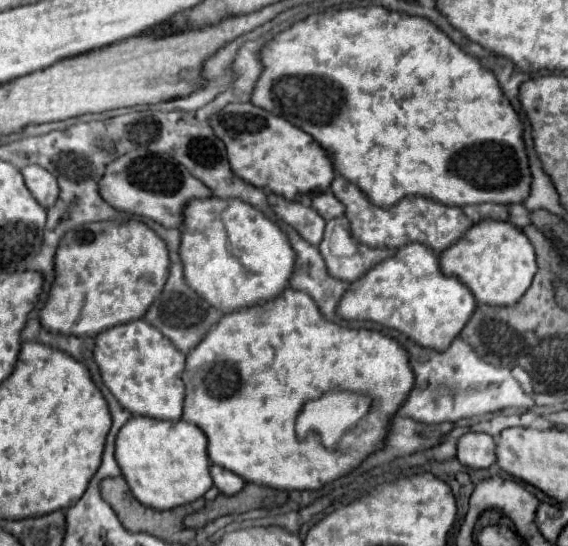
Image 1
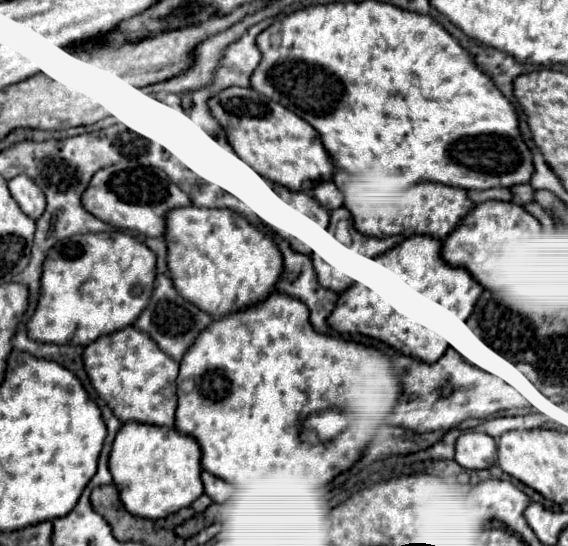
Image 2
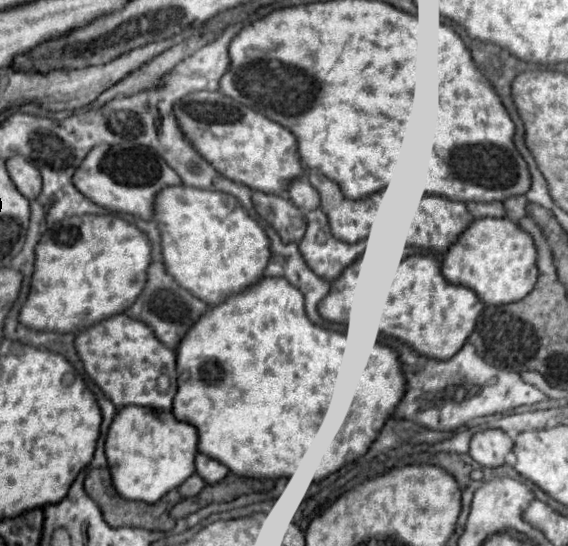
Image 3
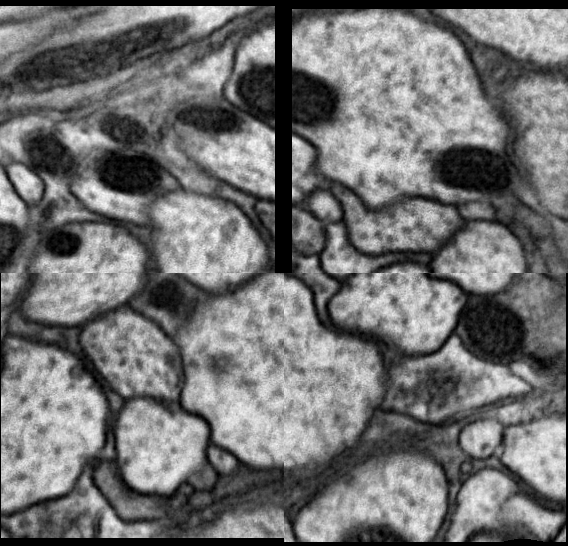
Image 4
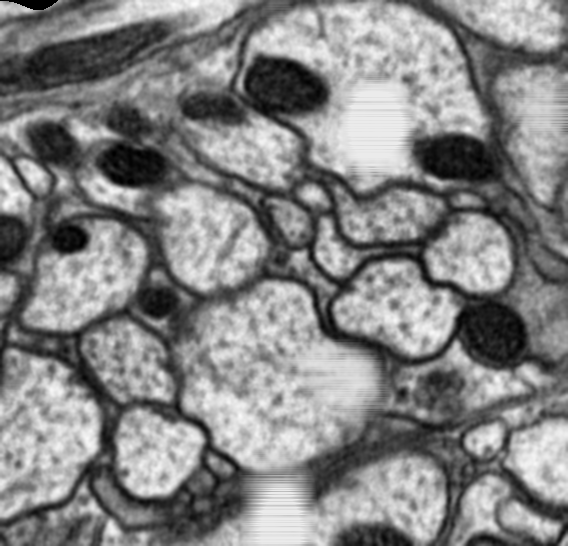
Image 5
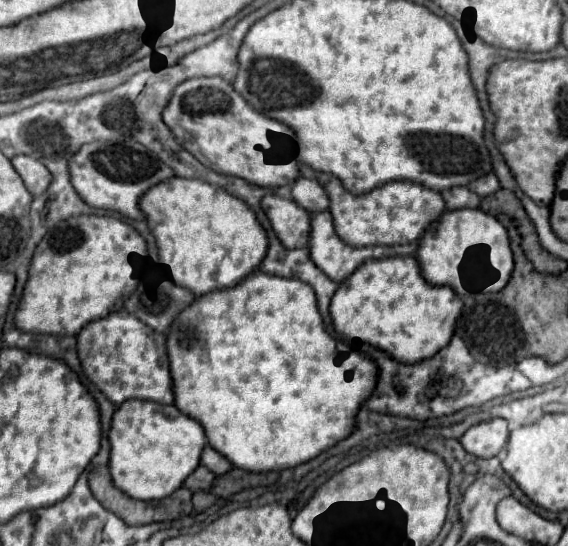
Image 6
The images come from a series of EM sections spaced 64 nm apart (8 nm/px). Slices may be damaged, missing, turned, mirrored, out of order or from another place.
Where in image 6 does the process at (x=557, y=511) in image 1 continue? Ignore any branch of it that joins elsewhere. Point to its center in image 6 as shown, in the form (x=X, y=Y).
(x=514, y=517)

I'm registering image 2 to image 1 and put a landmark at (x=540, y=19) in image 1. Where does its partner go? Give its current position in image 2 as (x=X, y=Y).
(x=541, y=17)

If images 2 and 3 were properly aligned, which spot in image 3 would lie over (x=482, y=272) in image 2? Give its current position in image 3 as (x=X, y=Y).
(x=486, y=288)

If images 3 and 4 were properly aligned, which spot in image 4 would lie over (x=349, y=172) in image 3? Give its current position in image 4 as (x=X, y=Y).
(x=374, y=186)

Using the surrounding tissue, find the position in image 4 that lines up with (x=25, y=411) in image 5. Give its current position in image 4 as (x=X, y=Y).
(x=25, y=402)

